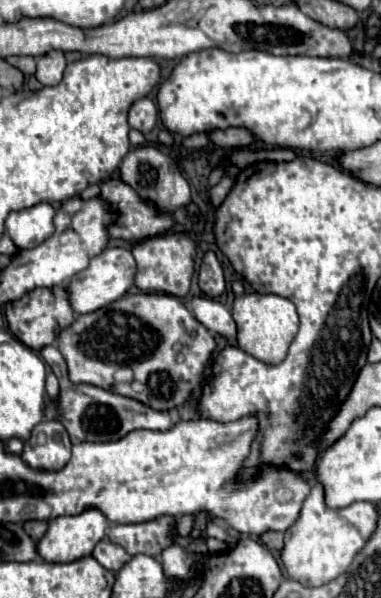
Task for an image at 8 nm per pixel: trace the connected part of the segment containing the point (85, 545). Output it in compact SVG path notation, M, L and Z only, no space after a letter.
M88 508L82 514L76 516L60 516L50 520L48 532L38 542L38 554L46 562L74 562L78 558L90 556L96 542L100 542L106 536L108 530L108 518L98 508Z

